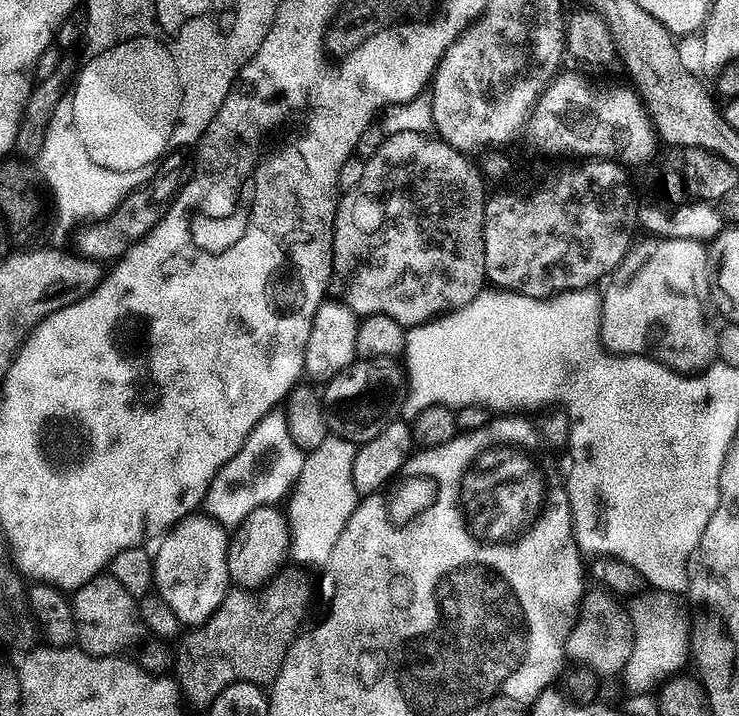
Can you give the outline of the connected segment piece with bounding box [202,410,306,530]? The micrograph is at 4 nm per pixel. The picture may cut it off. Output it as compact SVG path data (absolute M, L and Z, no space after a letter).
M283 411L266 413L258 426L250 430L242 450L238 450L238 454L234 454L234 458L218 470L214 482L210 482L208 493L204 495L203 511L225 529L239 528L251 512L267 504L275 505L291 493L304 465L305 455L304 449L296 445L294 438L290 438L290 426L286 426Z

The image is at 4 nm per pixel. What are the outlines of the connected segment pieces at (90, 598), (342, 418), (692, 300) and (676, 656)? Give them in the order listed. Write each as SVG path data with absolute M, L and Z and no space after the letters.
M95 576L71 593L70 603L76 623L76 640L91 656L129 656L154 676L165 675L173 667L173 649L149 633L140 617L137 597L126 594L126 589L113 576Z
M370 358L353 360L346 370L342 370L332 380L327 381L322 388L322 399L324 402L324 417L328 423L328 431L333 436L342 437L349 445L359 446L370 442L377 434L392 420L401 415L404 406L404 397L408 395L406 383L406 372L399 359Z
M643 239L633 243L603 285L600 297L600 341L609 352L621 356L651 356L674 372L699 374L717 359L717 333L708 325L708 316L704 313L704 299L707 301L710 296L708 248L699 240Z
M652 590L633 597L627 607L632 644L630 656L620 673L625 688L642 694L655 691L665 680L675 675L690 654L691 613L687 603L677 594Z

